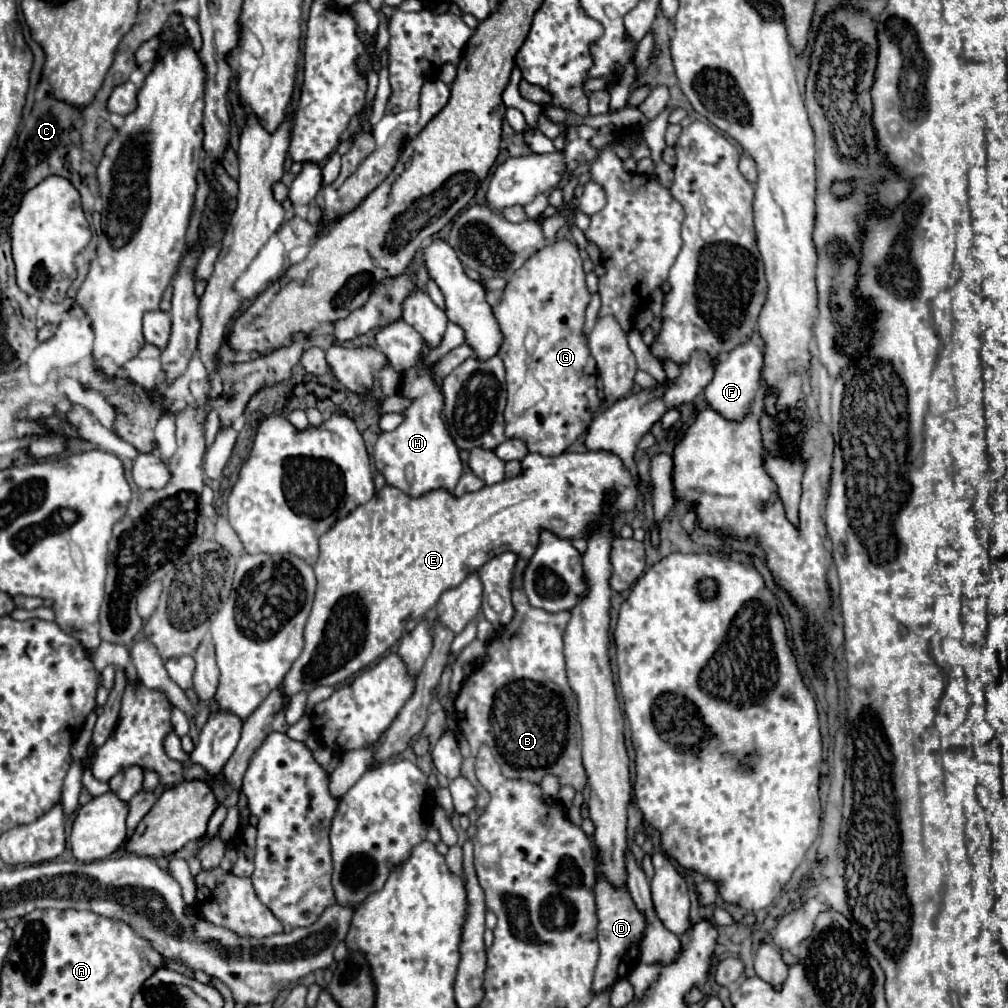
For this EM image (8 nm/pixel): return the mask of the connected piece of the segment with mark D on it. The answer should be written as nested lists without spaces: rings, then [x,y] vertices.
[[[604,874],[596,876],[596,918],[598,918],[600,960],[598,960],[598,968],[594,974],[592,990],[594,990],[594,994],[600,994],[618,982],[620,966],[622,966],[622,978],[626,978],[638,966],[640,940],[644,936],[644,928],[648,926],[648,920],[636,908],[636,904],[632,904],[628,886],[614,886],[608,882],[608,878]]]

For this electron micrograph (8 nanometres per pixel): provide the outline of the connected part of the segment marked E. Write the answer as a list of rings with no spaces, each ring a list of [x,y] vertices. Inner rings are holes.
[[[530,452],[528,458],[522,460],[522,472],[518,476],[504,478],[500,484],[484,486],[478,492],[466,492],[464,496],[454,496],[446,488],[438,488],[416,498],[386,484],[372,500],[356,506],[320,538],[320,558],[314,564],[318,588],[304,630],[306,644],[284,678],[284,696],[290,698],[300,690],[310,692],[320,684],[336,686],[380,658],[400,640],[410,618],[422,618],[434,608],[444,590],[458,586],[492,556],[516,552],[519,567],[514,571],[515,580],[534,554],[540,528],[560,538],[586,538],[594,526],[592,522],[596,522],[598,514],[604,510],[604,496],[610,490],[616,490],[616,498],[610,504],[612,514],[636,506],[638,482],[624,470],[620,458],[610,452],[562,452],[554,458]]]

